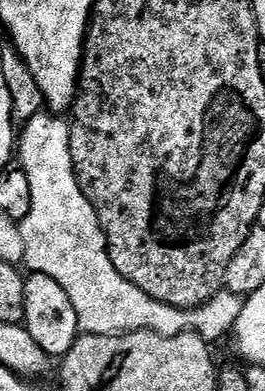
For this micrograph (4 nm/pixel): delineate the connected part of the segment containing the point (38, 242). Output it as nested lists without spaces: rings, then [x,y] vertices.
[[[50,111],[37,113],[32,120],[25,122],[20,140],[16,145],[16,157],[20,167],[28,175],[28,183],[32,183],[32,211],[20,222],[24,241],[23,262],[30,273],[51,276],[64,289],[72,301],[78,320],[78,328],[82,333],[91,333],[101,337],[113,337],[115,333],[138,333],[147,329],[150,333],[159,333],[165,337],[181,333],[199,333],[208,343],[215,343],[222,336],[233,334],[234,325],[240,319],[240,311],[244,311],[246,297],[223,288],[208,303],[195,309],[177,309],[168,303],[160,303],[152,299],[136,283],[124,279],[110,258],[110,249],[106,245],[106,236],[98,222],[92,203],[84,195],[80,183],[76,179],[76,171],[72,163],[70,150],[70,121],[65,116],[55,115]]]

